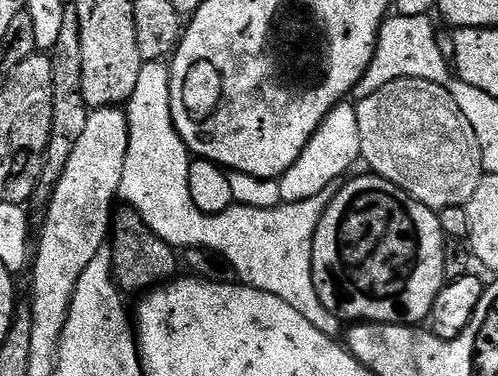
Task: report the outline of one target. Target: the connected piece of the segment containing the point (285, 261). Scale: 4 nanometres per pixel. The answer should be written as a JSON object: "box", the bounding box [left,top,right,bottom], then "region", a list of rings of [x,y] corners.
{"box":[119,61,342,338],"region":[[[145,61],[142,71],[138,71],[138,87],[134,87],[134,95],[126,103],[128,114],[128,154],[126,167],[122,167],[122,183],[119,196],[124,197],[129,206],[135,209],[144,222],[157,233],[167,245],[173,247],[195,247],[198,249],[213,249],[222,254],[230,263],[233,274],[243,284],[260,289],[275,297],[280,297],[282,303],[290,303],[298,315],[310,319],[318,331],[327,337],[339,338],[342,322],[318,299],[318,291],[314,287],[312,274],[312,260],[314,259],[314,235],[326,207],[330,207],[336,193],[323,189],[305,201],[293,205],[281,203],[269,209],[255,209],[233,203],[229,209],[221,213],[203,213],[194,207],[194,199],[190,199],[190,167],[192,161],[183,139],[178,135],[176,124],[172,122],[172,108],[170,107],[170,79],[172,70],[164,61]]]}

